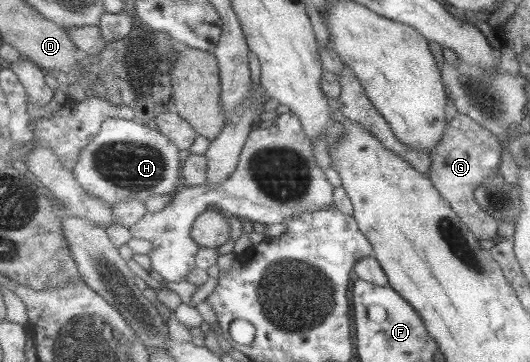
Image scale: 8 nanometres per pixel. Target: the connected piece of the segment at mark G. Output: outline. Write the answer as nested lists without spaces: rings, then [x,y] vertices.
[[[453,113],[443,141],[439,142],[439,146],[435,146],[435,150],[431,152],[433,167],[429,175],[434,186],[442,192],[442,196],[457,212],[458,218],[479,240],[491,240],[493,236],[497,236],[499,221],[475,203],[474,189],[483,179],[487,179],[487,175],[499,169],[500,150],[501,143],[495,134],[477,124],[469,116]]]

